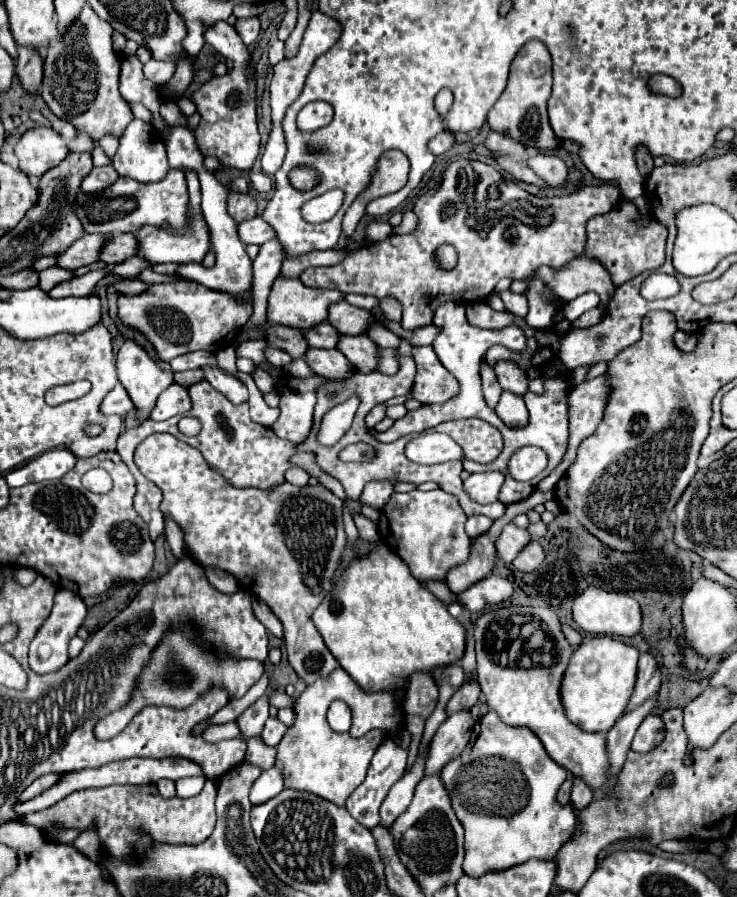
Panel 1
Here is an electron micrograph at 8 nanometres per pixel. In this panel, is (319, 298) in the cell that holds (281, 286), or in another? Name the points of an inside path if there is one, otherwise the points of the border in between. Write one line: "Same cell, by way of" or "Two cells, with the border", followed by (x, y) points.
Same cell, by way of (315, 305)

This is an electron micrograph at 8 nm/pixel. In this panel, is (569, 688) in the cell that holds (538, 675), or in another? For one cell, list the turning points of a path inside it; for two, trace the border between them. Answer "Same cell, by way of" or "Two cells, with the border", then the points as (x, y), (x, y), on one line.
Two cells, with the border (573, 648), (573, 653), (560, 683), (560, 699), (564, 713), (580, 729), (592, 733), (605, 734)

